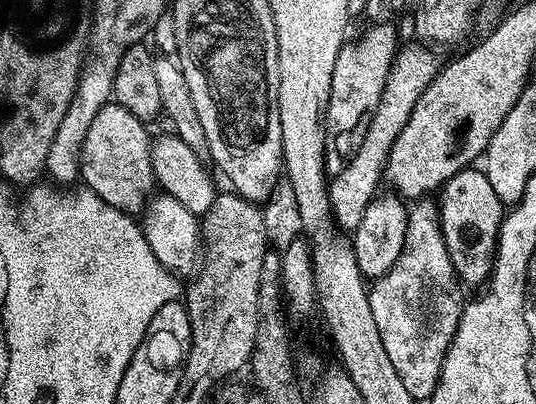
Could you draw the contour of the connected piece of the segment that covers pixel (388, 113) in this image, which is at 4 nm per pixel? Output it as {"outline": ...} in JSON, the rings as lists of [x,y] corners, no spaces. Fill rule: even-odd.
{"outline":[[[410,42],[405,46],[399,47],[398,55],[394,57],[394,64],[390,67],[390,73],[384,86],[384,94],[380,98],[380,106],[376,106],[376,114],[368,126],[368,134],[360,146],[360,150],[350,161],[348,172],[354,176],[366,176],[370,184],[374,184],[384,176],[386,167],[386,155],[396,142],[400,130],[408,122],[420,94],[436,78],[440,67],[440,60],[433,56],[431,49],[421,42]],[[407,46],[407,48],[406,48]]]}

